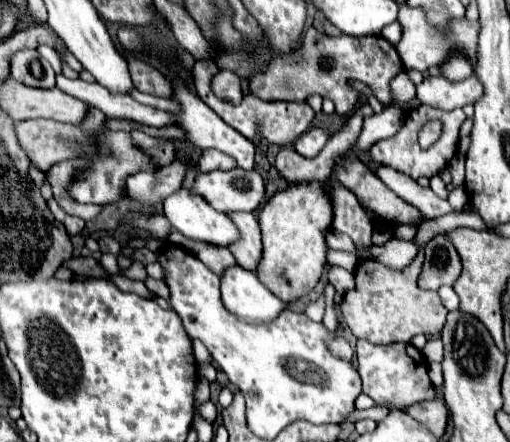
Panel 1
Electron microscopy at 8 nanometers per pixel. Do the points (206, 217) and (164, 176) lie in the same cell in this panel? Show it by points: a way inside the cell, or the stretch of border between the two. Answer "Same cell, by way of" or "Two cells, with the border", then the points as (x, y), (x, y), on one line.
Two cells, with the border (163, 204), (163, 201), (167, 199), (169, 195), (172, 195), (175, 191), (178, 191), (181, 188), (184, 176), (186, 176), (185, 161)

